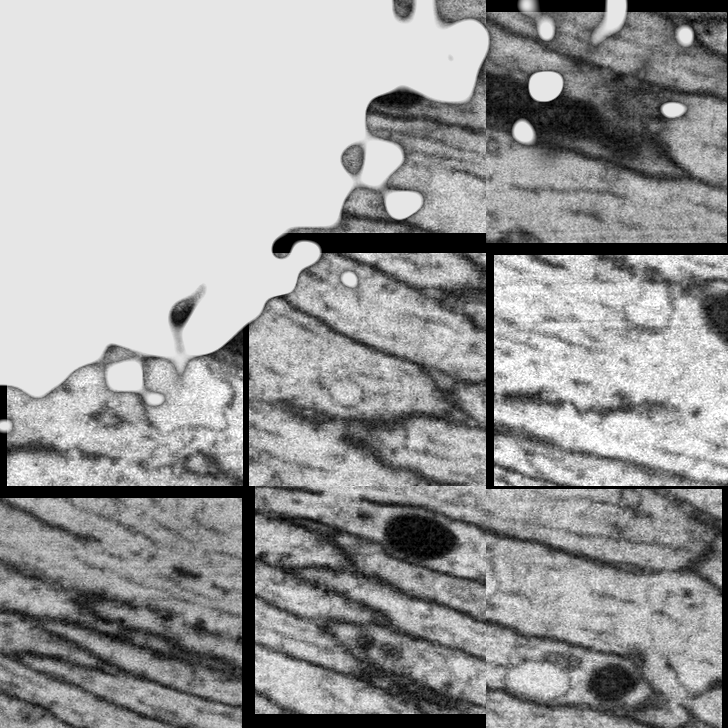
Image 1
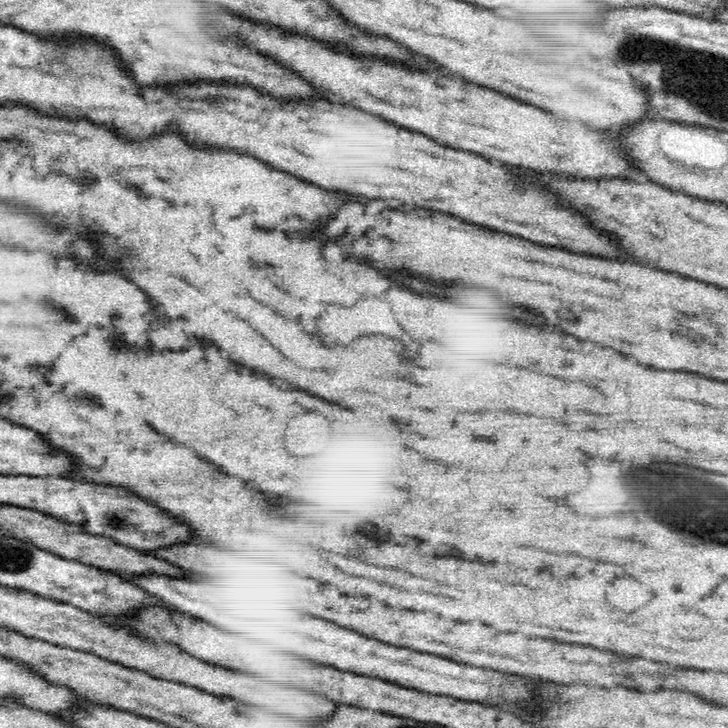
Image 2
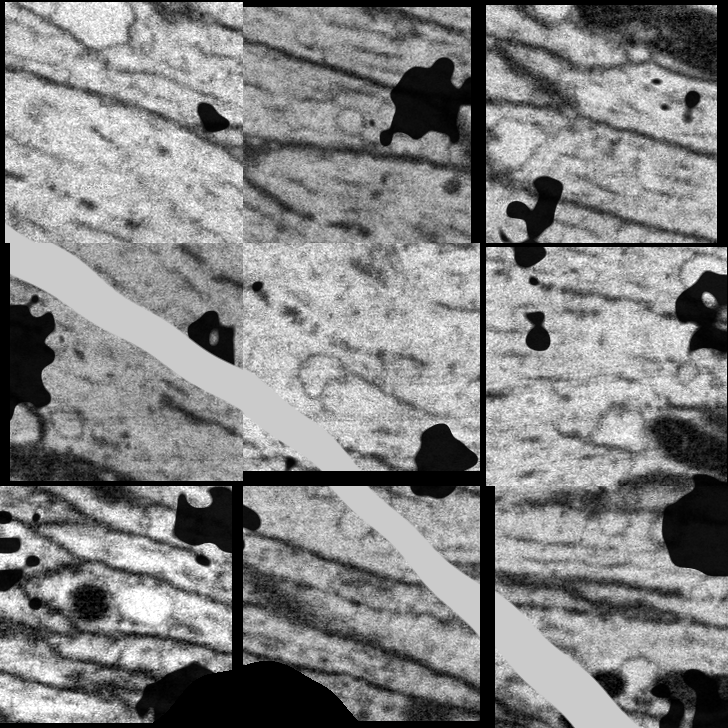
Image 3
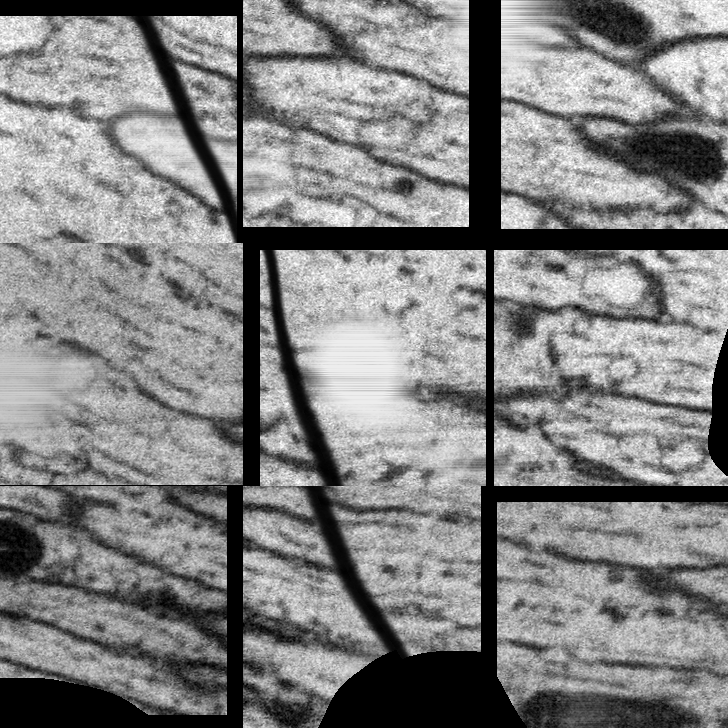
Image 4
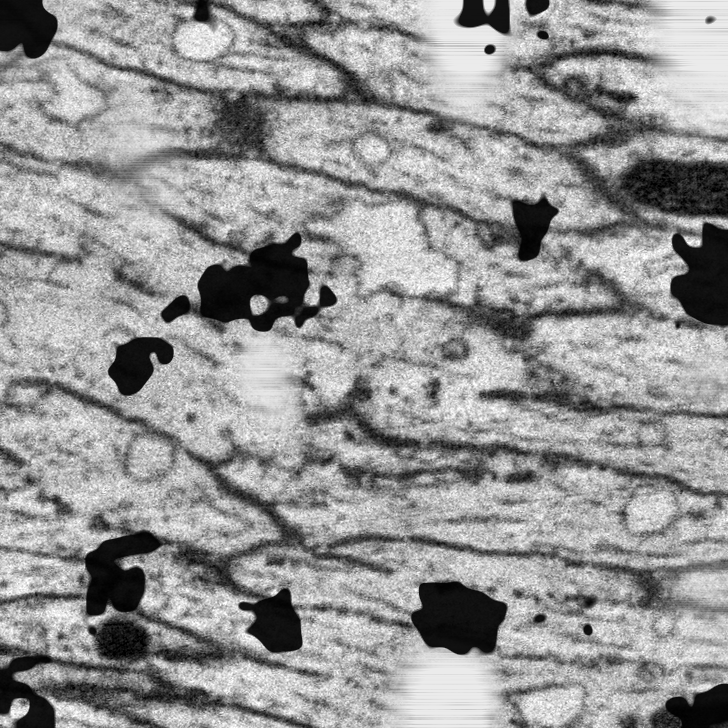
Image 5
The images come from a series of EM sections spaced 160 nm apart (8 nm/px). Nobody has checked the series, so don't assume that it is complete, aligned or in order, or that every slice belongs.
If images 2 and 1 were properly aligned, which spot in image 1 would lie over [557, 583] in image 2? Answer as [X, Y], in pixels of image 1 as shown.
[604, 394]

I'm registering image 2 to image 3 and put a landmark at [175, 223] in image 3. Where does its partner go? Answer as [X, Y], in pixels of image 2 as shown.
[147, 264]

